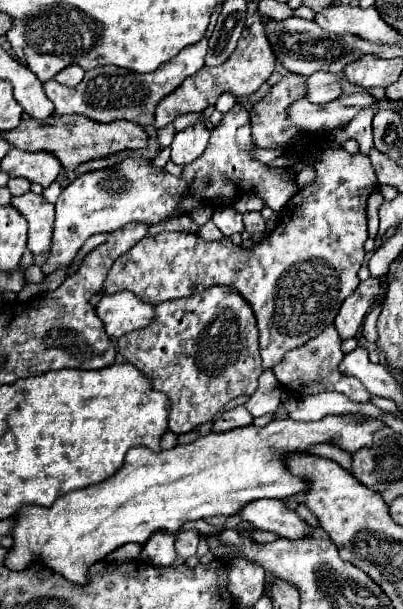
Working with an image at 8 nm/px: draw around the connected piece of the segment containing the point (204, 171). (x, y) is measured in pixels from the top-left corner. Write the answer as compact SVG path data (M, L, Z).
M235 104L223 116L223 122L219 126L215 126L215 130L211 130L211 140L209 140L209 146L203 152L203 156L199 160L187 164L179 178L173 176L173 174L167 174L165 170L157 170L151 162L135 160L135 158L125 158L115 168L87 172L87 174L79 176L75 182L71 182L67 188L63 188L59 200L55 202L55 228L53 228L53 238L51 238L51 250L49 250L47 262L45 262L47 268L41 266L41 272L45 276L49 276L55 270L67 268L73 262L73 258L77 256L77 252L81 250L81 246L85 244L85 240L89 236L93 236L93 234L113 232L117 228L123 228L129 222L157 224L161 220L191 212L203 200L219 200L219 198L231 198L233 200L233 198L239 198L241 194L257 194L257 196L261 196L265 200L265 204L269 208L273 208L273 212L281 212L287 206L287 202L291 200L291 196L295 194L297 184L295 184L295 180L287 178L285 168L271 170L269 166L253 160L251 158L251 150L253 148L255 148L255 144L251 140L249 112L241 104Z

